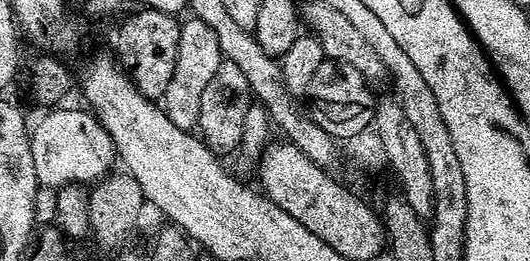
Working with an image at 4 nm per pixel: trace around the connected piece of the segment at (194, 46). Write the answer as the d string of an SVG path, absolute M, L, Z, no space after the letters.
M190 16L187 19L187 22L183 21L180 25L180 48L176 48L172 80L168 80L168 88L160 102L168 120L172 120L176 128L190 132L197 127L200 120L200 100L204 97L204 88L208 88L212 76L216 76L216 68L220 68L224 57L212 28L199 18Z

